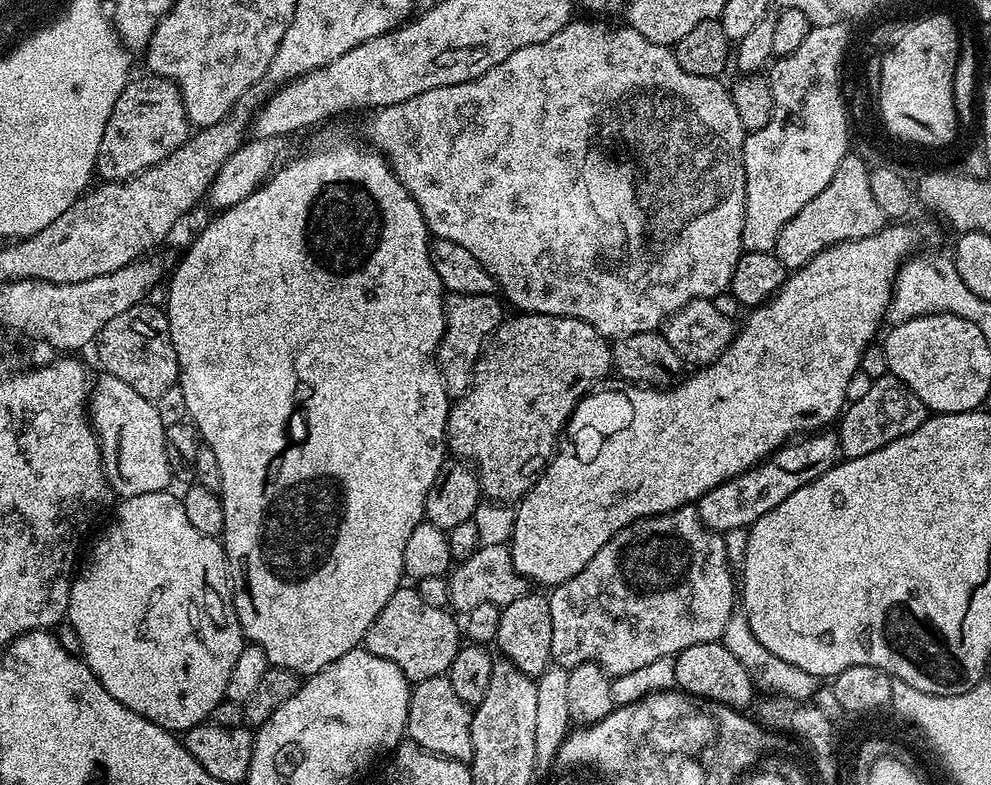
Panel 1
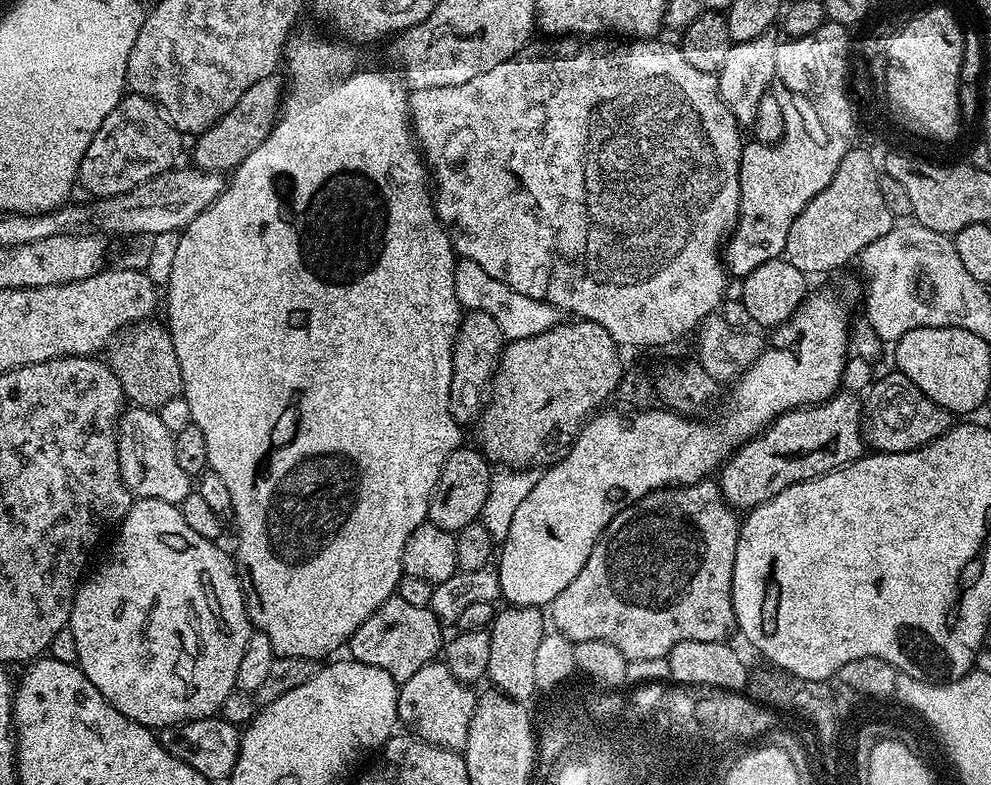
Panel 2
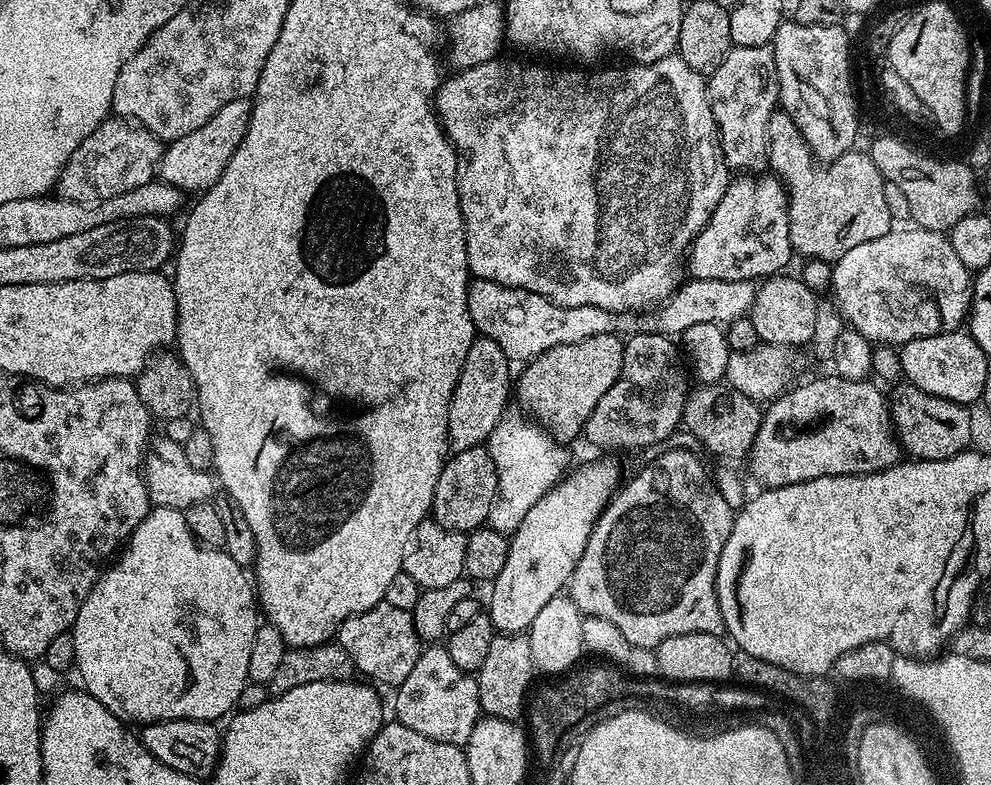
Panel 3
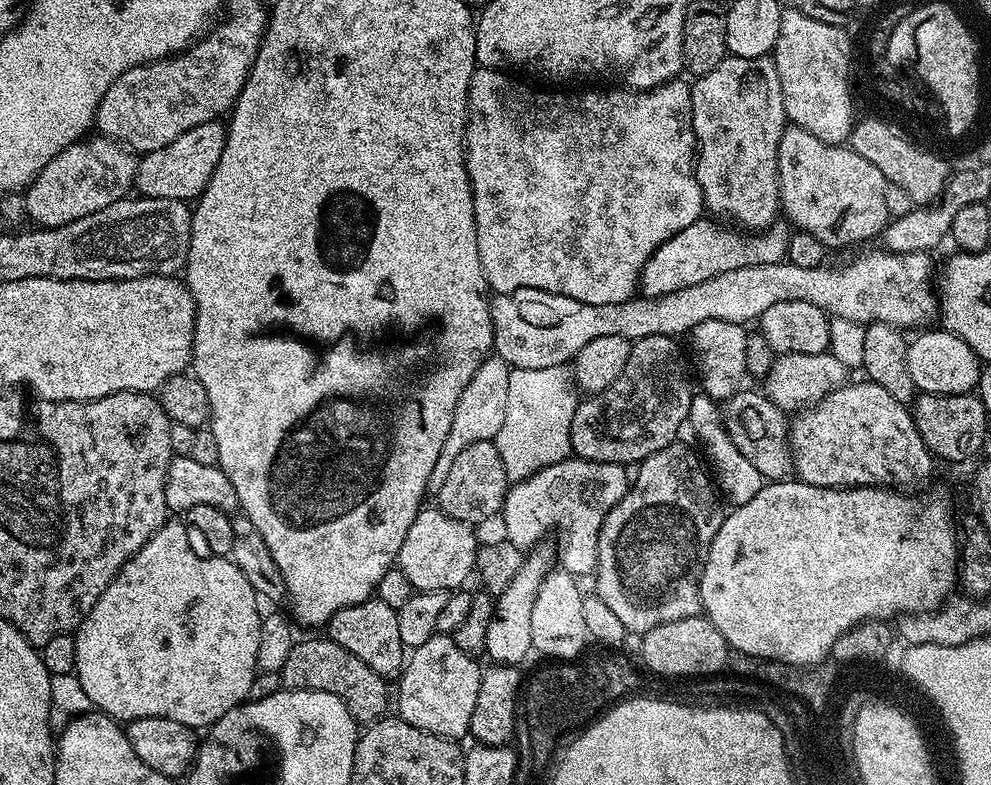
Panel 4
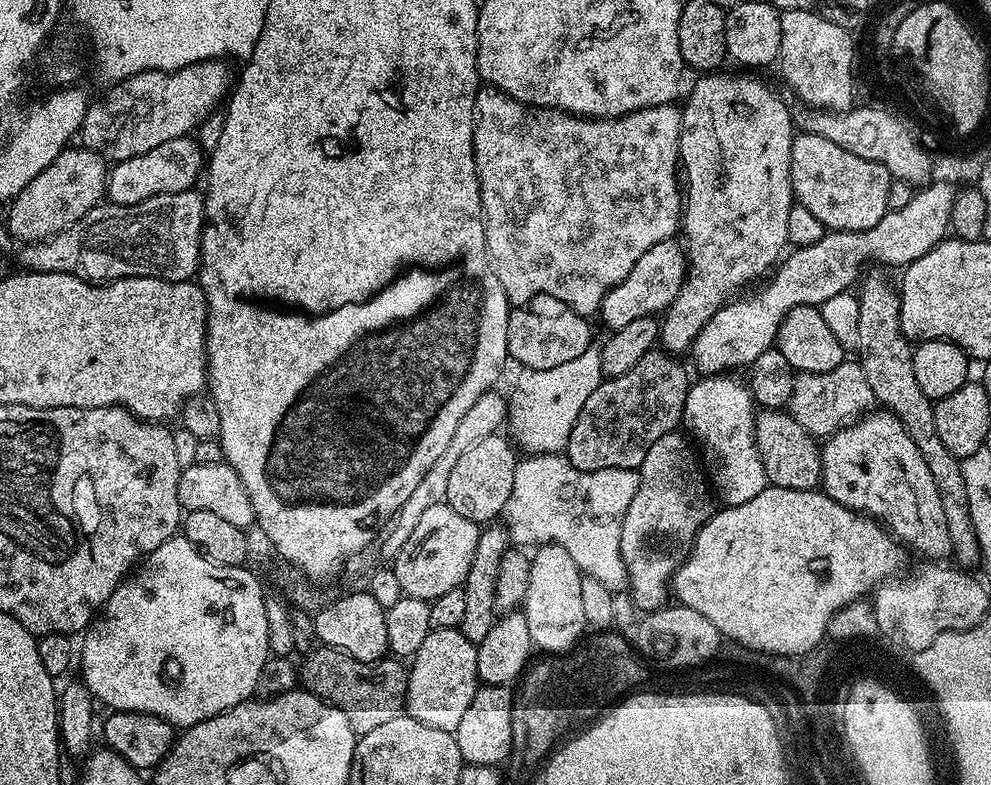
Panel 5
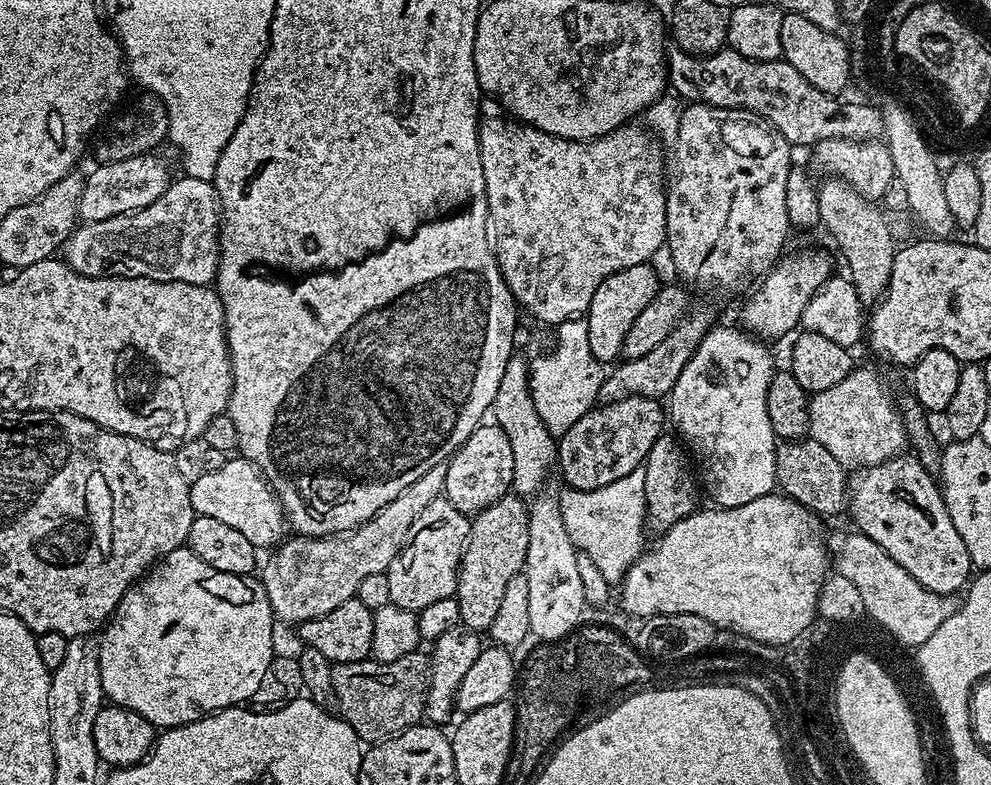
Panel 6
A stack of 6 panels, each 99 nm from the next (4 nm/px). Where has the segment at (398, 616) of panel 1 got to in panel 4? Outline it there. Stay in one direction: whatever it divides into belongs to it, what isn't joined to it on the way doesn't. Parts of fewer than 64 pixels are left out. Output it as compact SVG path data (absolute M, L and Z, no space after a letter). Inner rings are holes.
M373 598L354 606L346 606L328 619L326 631L327 639L350 650L354 658L362 658L362 662L366 662L366 666L370 666L370 670L374 670L379 676L399 677L406 663L406 649L398 631L396 609L386 606L386 602Z

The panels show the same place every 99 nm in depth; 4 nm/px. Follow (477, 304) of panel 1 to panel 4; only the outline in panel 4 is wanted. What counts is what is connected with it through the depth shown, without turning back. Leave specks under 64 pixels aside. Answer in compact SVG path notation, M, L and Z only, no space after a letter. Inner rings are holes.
M489 354L474 370L474 378L466 382L466 390L462 390L462 398L458 398L458 406L454 408L454 422L450 422L450 434L446 434L446 442L442 442L442 450L438 453L438 462L434 462L434 471L430 474L427 495L435 498L442 490L442 481L448 475L450 466L458 459L458 454L471 446L473 442L495 441L498 430L502 430L502 422L506 418L506 401L510 394L510 365L502 357Z

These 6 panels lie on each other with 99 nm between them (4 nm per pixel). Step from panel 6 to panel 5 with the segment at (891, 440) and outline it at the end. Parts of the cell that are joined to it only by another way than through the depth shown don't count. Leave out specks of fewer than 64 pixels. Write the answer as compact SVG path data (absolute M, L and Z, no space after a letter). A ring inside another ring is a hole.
M848 358L829 372L799 373L793 382L792 396L786 408L798 426L802 426L811 436L827 438L845 424L859 420L873 404L870 382L866 382L862 366L855 359Z

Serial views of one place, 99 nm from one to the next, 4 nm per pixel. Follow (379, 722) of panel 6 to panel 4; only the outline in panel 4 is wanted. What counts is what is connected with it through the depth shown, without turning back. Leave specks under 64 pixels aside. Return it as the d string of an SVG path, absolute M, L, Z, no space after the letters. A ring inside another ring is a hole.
M327 638L321 640L300 640L293 643L286 654L286 662L280 667L280 683L285 689L322 690L342 698L355 719L367 726L383 717L390 708L389 681L379 676L362 658L354 658L350 650L338 646L338 642Z

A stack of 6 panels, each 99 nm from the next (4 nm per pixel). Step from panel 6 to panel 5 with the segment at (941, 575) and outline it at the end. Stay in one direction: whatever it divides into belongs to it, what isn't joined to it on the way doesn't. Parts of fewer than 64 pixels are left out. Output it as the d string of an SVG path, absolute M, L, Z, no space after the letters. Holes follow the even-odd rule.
M869 411L827 437L820 450L820 475L823 492L834 498L834 502L872 517L905 549L913 548L928 562L944 562L951 557L950 530L946 530L946 513L942 511L942 498L938 498L938 486L934 486L934 474L930 474L918 446L906 434L906 426L892 412Z

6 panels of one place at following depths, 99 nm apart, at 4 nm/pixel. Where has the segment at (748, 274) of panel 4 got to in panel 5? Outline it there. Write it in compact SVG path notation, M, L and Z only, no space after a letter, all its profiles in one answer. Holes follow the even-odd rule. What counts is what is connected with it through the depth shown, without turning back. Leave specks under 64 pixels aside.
M536 296L532 299L531 304L527 306L516 306L508 313L508 325L506 326L506 342L508 343L508 355L514 361L517 360L517 365L520 368L533 368L534 370L550 370L550 366L562 366L562 362L570 362L574 358L578 358L578 354L582 354L588 348L593 347L592 328L589 317L579 316L574 310L570 310L570 306L566 306L566 302L562 302L558 298L550 298L549 296Z

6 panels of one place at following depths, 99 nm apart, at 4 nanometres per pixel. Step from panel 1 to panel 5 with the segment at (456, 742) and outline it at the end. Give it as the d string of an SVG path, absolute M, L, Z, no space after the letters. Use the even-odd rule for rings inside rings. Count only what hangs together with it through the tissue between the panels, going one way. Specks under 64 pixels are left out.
M434 628L428 631L426 638L422 638L422 646L410 657L408 668L408 685L404 707L406 715L418 722L426 722L426 726L434 726L438 730L455 733L458 722L462 722L470 702L474 702L474 694L480 684L478 678L478 654L476 645L462 634L459 628Z

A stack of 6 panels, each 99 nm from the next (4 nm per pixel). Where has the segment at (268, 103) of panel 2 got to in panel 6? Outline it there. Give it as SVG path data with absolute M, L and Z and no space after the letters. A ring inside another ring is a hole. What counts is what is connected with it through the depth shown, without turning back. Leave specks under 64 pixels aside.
M156 154L135 156L109 164L97 163L95 167L92 173L84 176L79 219L85 224L102 222L118 214L142 210L150 206L150 202L158 202L158 198L166 194L170 183L168 168L156 157Z

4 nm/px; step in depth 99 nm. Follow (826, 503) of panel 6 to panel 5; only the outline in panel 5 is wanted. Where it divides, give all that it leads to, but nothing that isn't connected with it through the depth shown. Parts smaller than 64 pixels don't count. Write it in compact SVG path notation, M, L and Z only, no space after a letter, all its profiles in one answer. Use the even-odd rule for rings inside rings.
M760 410L754 426L756 449L762 458L769 485L786 490L813 490L821 483L820 450L817 437L811 436L787 410Z

